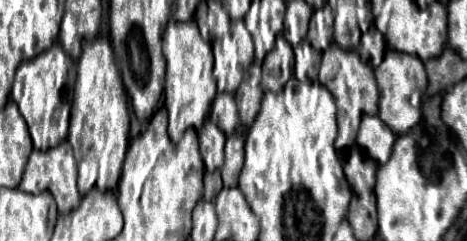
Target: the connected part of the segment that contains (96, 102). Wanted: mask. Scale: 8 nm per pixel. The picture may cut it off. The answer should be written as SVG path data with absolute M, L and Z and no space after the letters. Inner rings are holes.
M95 39L83 49L77 63L77 85L71 117L83 117L83 125L91 125L91 149L99 165L99 179L95 183L97 189L115 191L129 145L129 109L119 69L115 65L115 55L107 39Z

